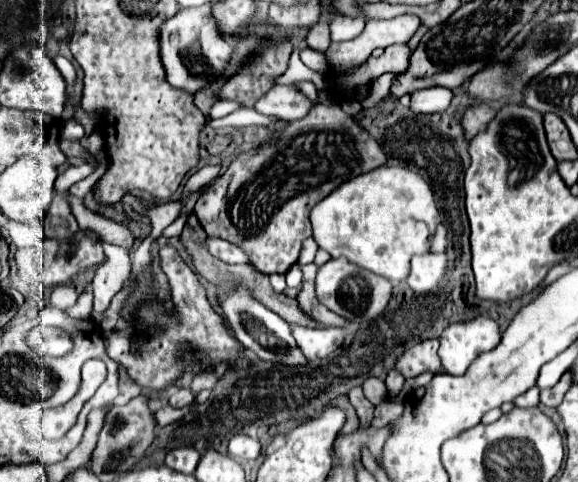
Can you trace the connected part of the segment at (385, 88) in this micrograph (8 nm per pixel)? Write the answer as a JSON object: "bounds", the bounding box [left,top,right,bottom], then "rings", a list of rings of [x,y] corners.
{"bounds":[361,73,395,109],"rings":[[[383,73],[377,79],[373,79],[373,83],[371,83],[371,95],[365,101],[361,101],[361,105],[365,109],[379,105],[379,101],[389,95],[389,87],[391,87],[391,79],[393,77],[395,77],[395,73]]]}

